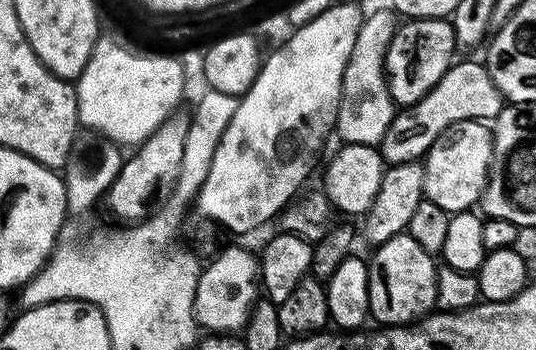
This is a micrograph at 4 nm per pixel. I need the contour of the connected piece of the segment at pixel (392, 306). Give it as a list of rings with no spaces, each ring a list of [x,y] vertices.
[[[400,234],[389,238],[385,243],[378,245],[375,252],[369,256],[367,277],[369,278],[369,306],[370,315],[380,320],[383,326],[410,326],[423,319],[435,308],[437,298],[437,264],[434,264],[432,253],[421,250],[417,242],[406,234]]]

